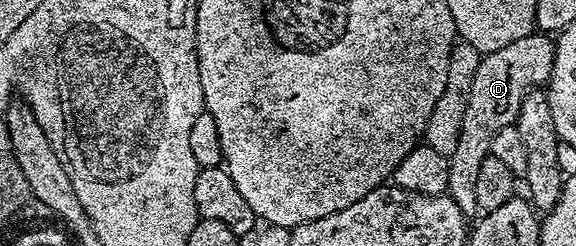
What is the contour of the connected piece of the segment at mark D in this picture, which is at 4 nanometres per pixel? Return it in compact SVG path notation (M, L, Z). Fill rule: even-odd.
M532 33L505 45L505 49L497 49L493 53L482 56L477 65L477 73L473 73L473 85L469 89L469 101L465 104L465 117L461 117L461 137L457 137L457 149L448 158L449 181L446 194L457 201L464 215L471 217L477 211L477 169L481 169L481 161L491 154L493 133L512 126L521 107L521 101L528 91L539 89L546 84L551 75L553 57L555 56L555 40L547 33Z

